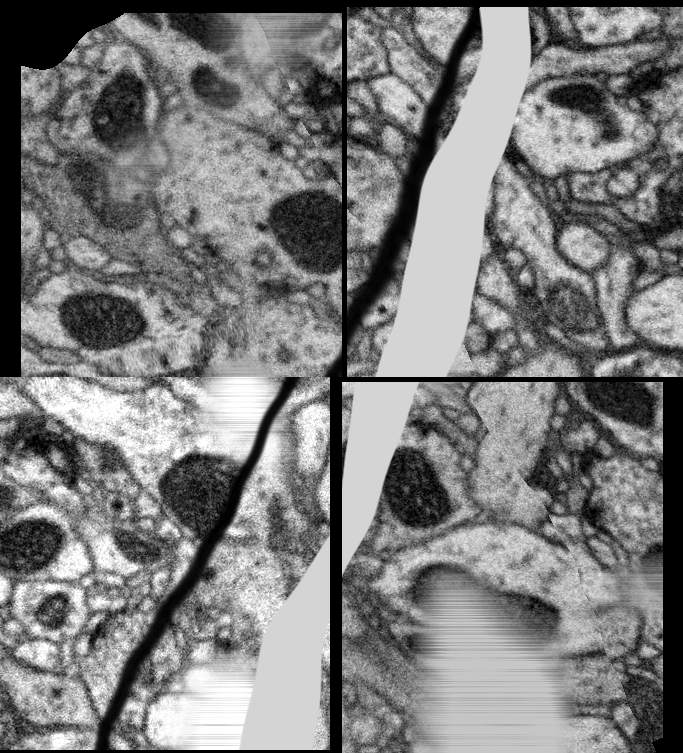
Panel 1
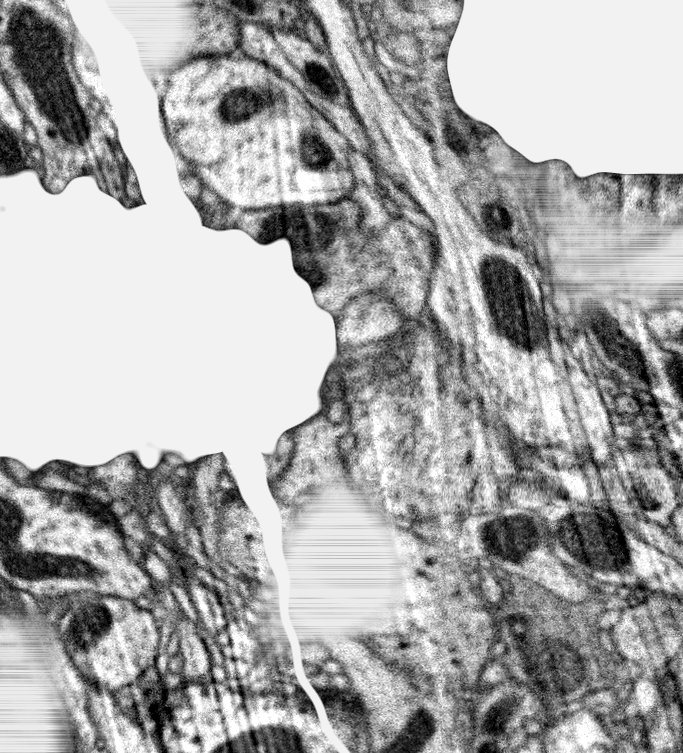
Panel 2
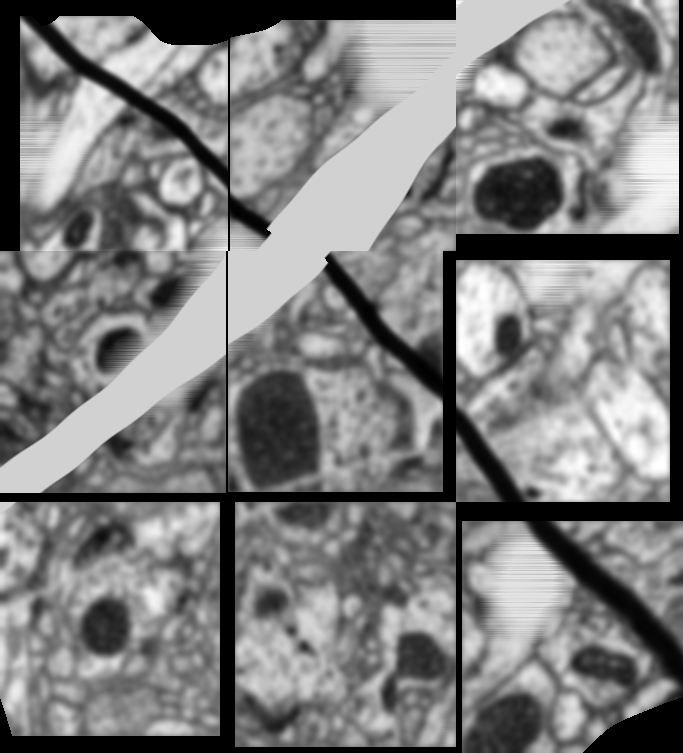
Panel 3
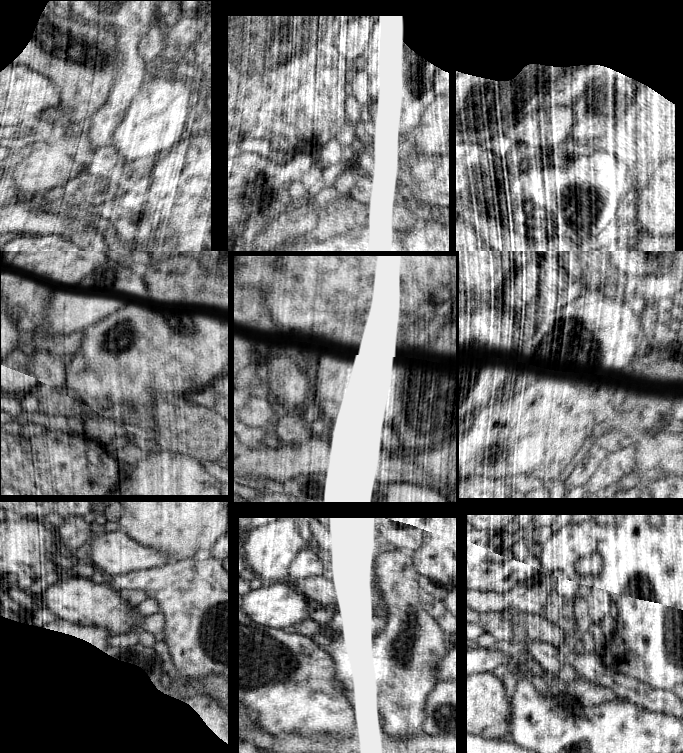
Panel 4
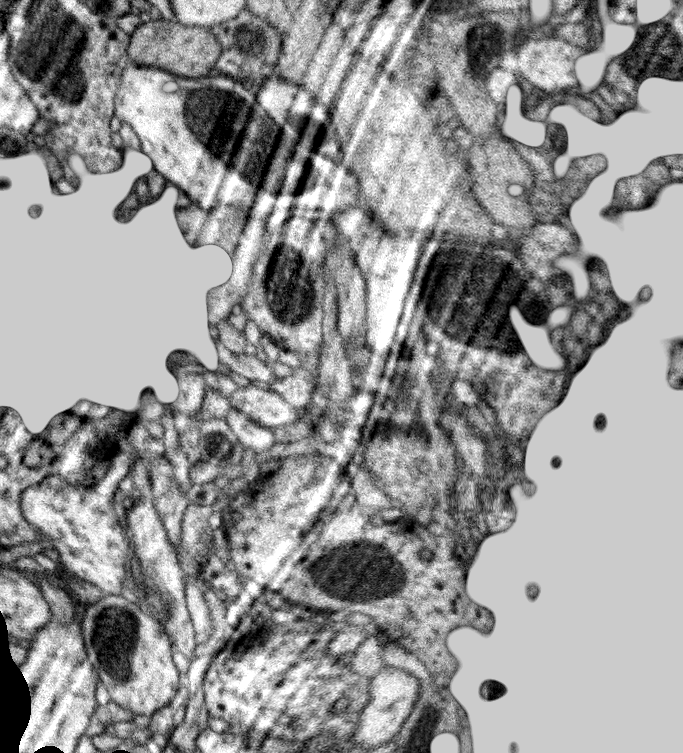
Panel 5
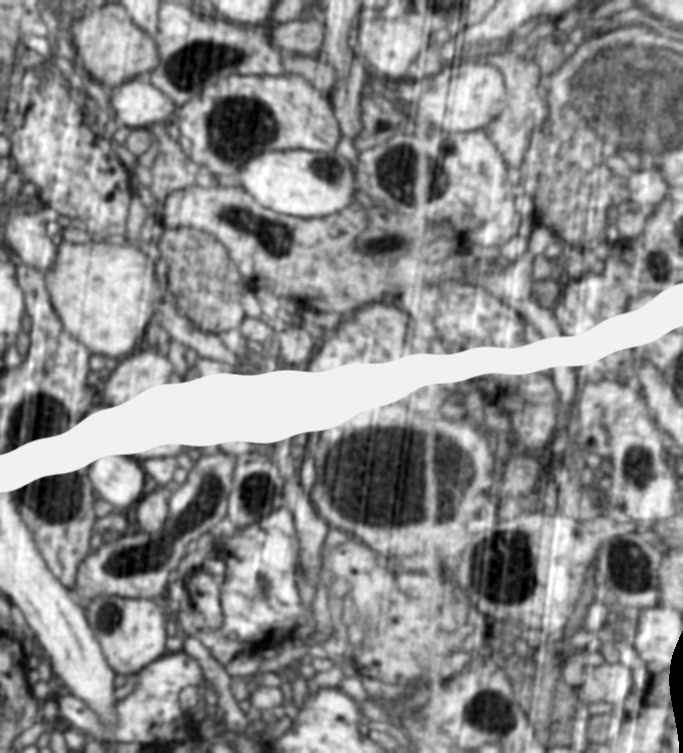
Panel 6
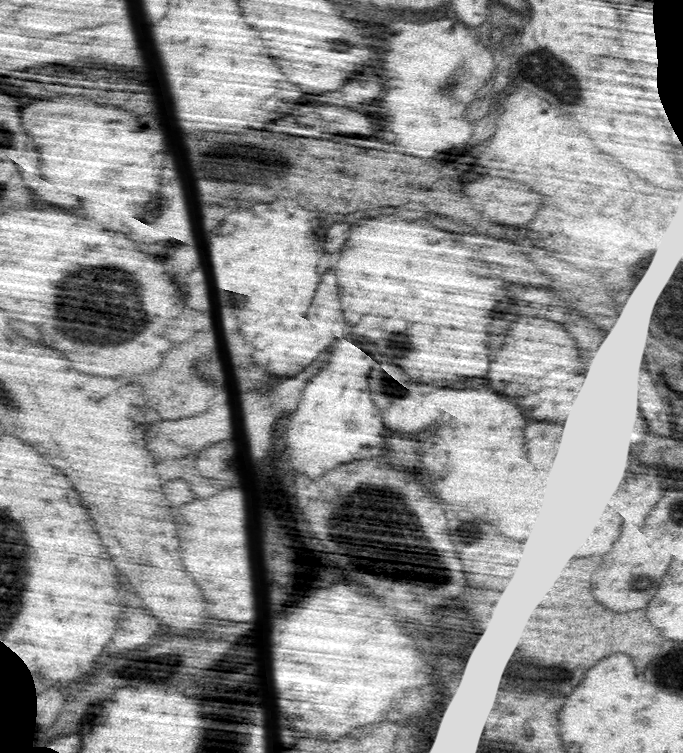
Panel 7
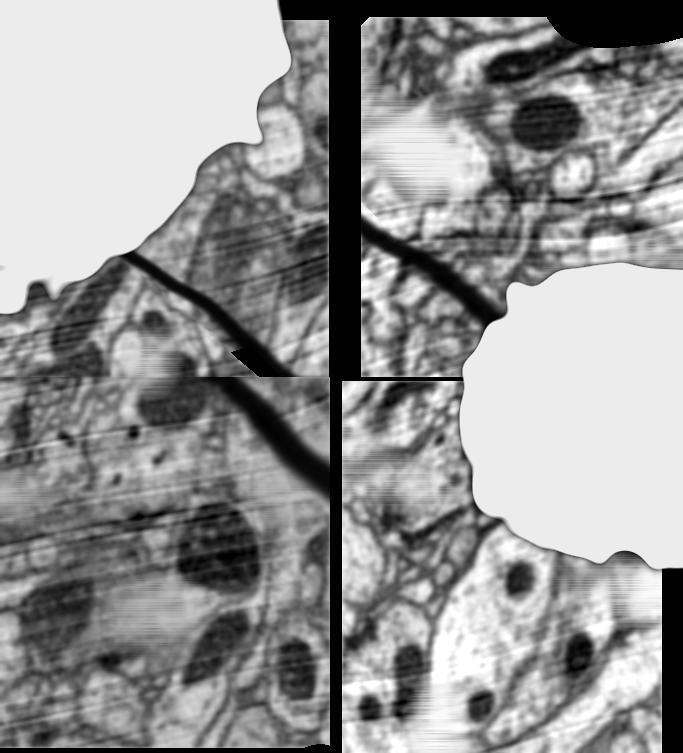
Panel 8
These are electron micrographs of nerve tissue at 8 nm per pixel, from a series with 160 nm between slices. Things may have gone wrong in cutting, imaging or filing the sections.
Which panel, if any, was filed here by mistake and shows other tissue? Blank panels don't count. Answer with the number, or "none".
7

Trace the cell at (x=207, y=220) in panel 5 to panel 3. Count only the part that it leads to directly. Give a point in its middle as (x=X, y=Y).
(x=259, y=145)

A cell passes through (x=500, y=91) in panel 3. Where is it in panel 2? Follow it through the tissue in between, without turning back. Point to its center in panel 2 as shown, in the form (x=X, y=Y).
(x=262, y=142)

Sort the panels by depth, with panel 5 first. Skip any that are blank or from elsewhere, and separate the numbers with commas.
5, 1, 2, 8, 4, 6, 3

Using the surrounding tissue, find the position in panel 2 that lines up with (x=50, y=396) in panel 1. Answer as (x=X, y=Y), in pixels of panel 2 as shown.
(x=628, y=458)

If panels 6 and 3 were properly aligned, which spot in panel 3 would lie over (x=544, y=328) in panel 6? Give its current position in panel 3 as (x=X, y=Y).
(x=471, y=569)

